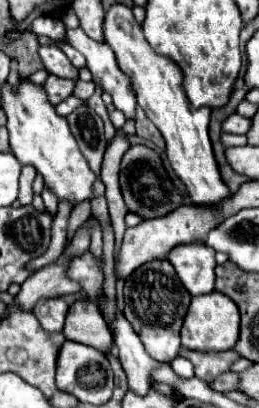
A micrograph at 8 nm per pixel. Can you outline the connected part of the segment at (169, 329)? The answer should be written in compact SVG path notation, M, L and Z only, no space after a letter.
M153 260L139 266L125 280L125 314L131 326L139 332L147 354L159 362L171 362L179 350L179 328L185 320L185 314L191 304L191 294L179 284L175 270L169 260Z

